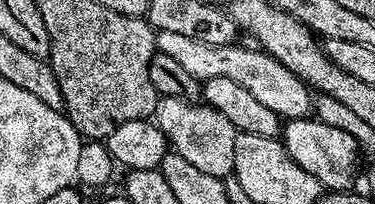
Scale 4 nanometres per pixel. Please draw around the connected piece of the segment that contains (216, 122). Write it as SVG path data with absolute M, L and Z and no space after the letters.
M162 96L155 107L153 122L165 134L168 145L197 170L219 179L230 177L235 170L238 129L220 111L204 104Z

